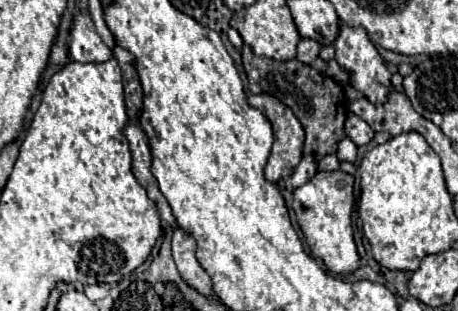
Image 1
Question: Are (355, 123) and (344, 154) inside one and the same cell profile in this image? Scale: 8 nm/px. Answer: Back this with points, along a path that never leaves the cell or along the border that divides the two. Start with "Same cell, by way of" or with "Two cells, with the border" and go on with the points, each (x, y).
Two cells, with the border (347, 136), (358, 146)

